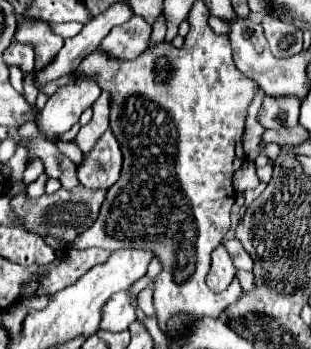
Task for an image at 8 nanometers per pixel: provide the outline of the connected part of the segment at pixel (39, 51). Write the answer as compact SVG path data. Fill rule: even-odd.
M34 21L34 23L24 23L18 31L16 31L16 41L20 43L32 43L34 51L36 51L36 67L46 67L56 53L60 51L64 39L60 35L54 35L54 31L50 29L48 23L42 21Z

